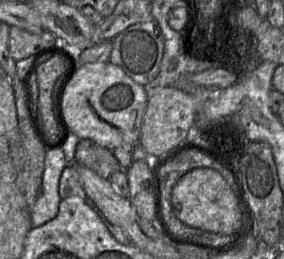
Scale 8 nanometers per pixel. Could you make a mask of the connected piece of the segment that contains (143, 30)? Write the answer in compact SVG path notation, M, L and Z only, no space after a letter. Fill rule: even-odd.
M152 19L134 24L113 38L109 62L145 86L157 77L163 53L162 31Z

